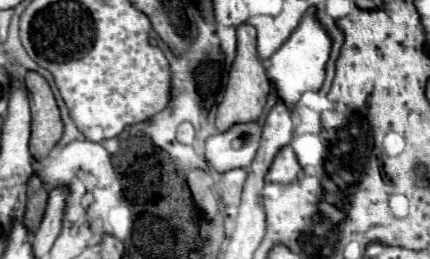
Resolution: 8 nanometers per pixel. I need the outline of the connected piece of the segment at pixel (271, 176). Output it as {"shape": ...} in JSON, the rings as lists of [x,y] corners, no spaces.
{"shape":[[[286,145],[274,157],[274,161],[272,161],[272,165],[270,165],[268,173],[266,173],[266,181],[272,181],[272,183],[292,183],[298,177],[298,171],[300,171],[298,159],[296,159],[292,147]]]}

